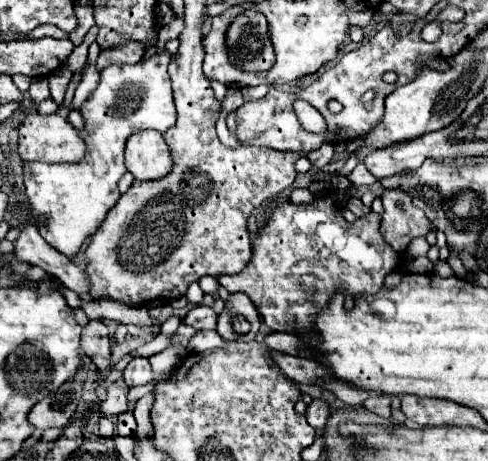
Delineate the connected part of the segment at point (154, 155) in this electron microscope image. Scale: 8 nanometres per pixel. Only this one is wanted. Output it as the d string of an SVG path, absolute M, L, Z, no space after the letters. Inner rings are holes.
M141 131L127 141L125 165L139 181L161 179L173 169L173 157L161 133Z

